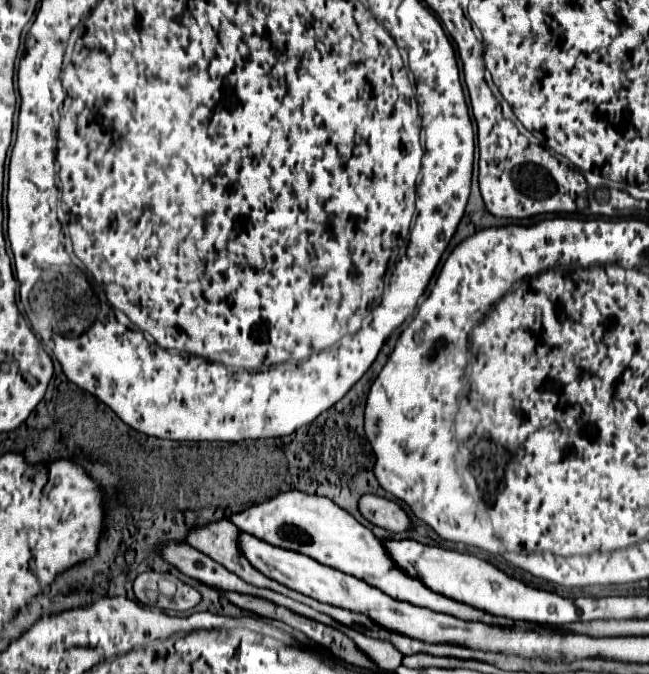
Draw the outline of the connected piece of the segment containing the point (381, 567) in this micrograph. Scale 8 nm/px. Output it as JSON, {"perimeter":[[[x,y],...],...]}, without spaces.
{"perimeter":[[[298,489],[278,493],[276,497],[252,505],[246,511],[240,511],[236,515],[228,517],[240,531],[250,533],[262,541],[268,541],[274,547],[298,551],[302,555],[308,555],[322,565],[334,567],[342,573],[354,575],[390,597],[398,601],[410,601],[412,605],[422,605],[428,609],[436,609],[440,613],[450,613],[454,617],[462,617],[466,621],[482,621],[482,623],[494,623],[494,625],[516,625],[516,627],[534,627],[536,623],[526,621],[506,621],[506,617],[490,617],[488,613],[478,613],[470,609],[468,605],[458,605],[456,601],[446,601],[446,597],[438,597],[438,593],[430,593],[430,589],[424,589],[422,583],[406,577],[388,557],[388,553],[382,549],[380,539],[360,525],[348,511],[334,505],[334,501],[318,495],[310,495]]]}

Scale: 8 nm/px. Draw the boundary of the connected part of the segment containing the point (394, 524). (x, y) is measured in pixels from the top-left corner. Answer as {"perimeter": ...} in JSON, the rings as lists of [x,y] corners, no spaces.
{"perimeter":[[[364,495],[358,501],[360,513],[374,525],[392,531],[392,533],[402,533],[410,529],[410,519],[408,515],[400,509],[398,503],[378,497],[378,495]]]}

